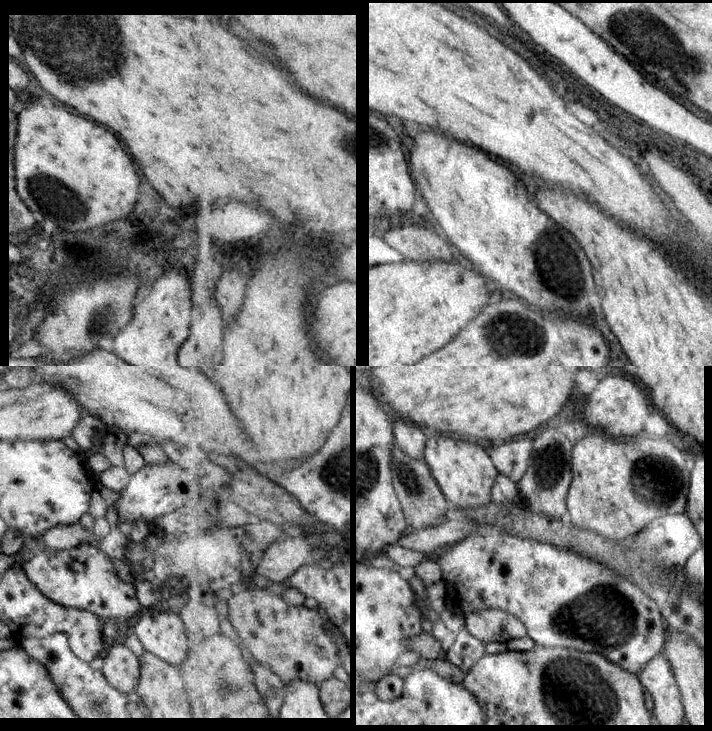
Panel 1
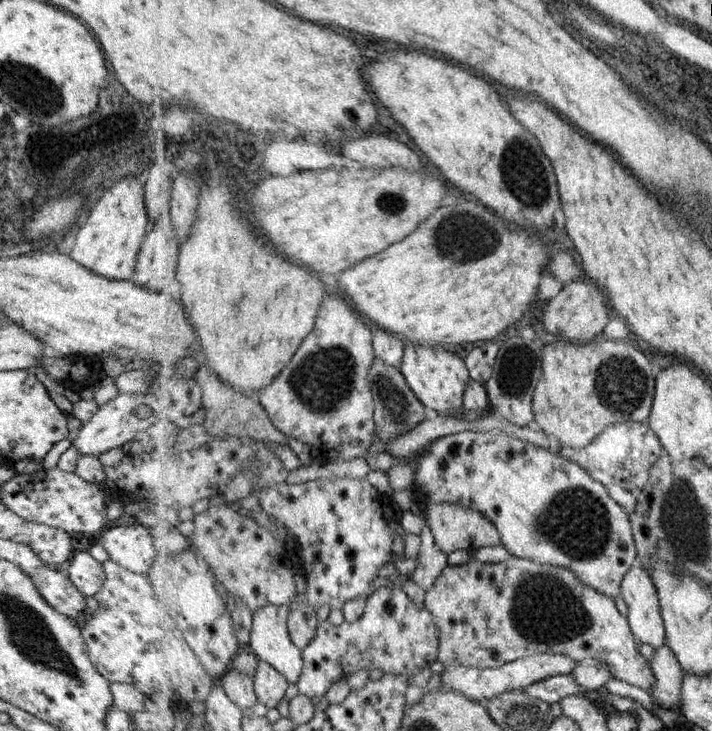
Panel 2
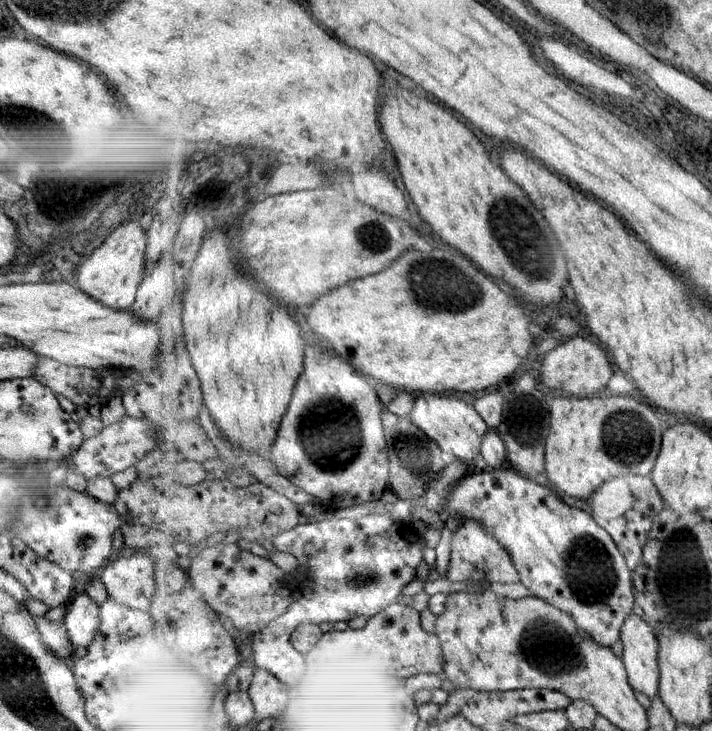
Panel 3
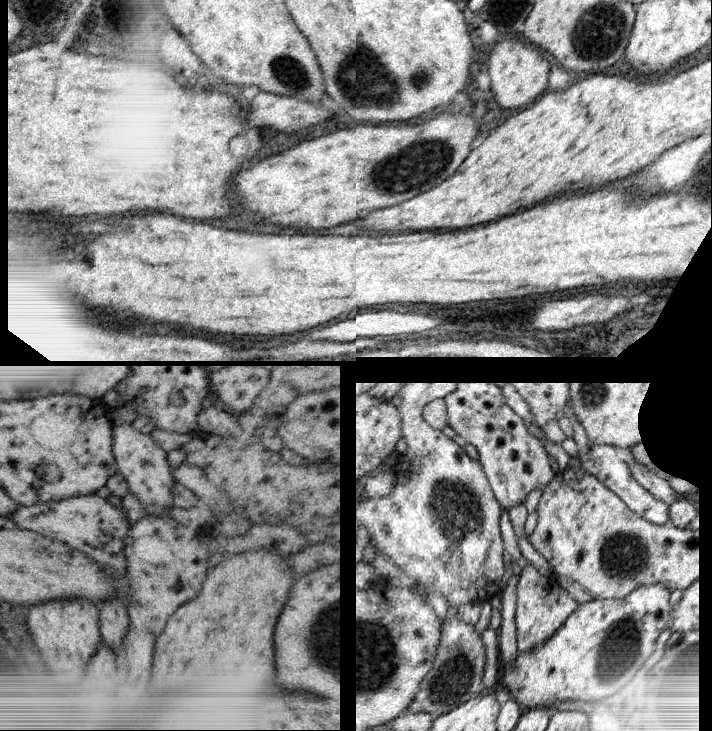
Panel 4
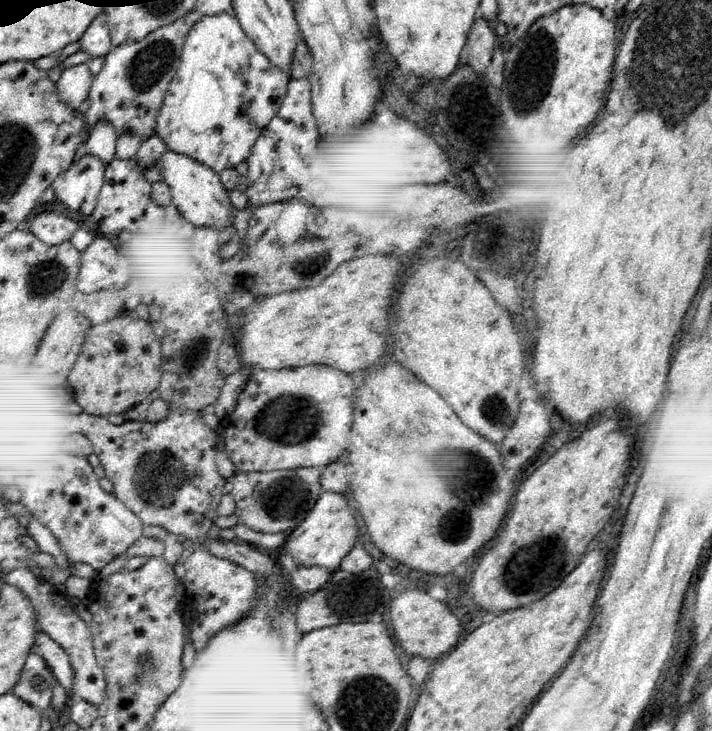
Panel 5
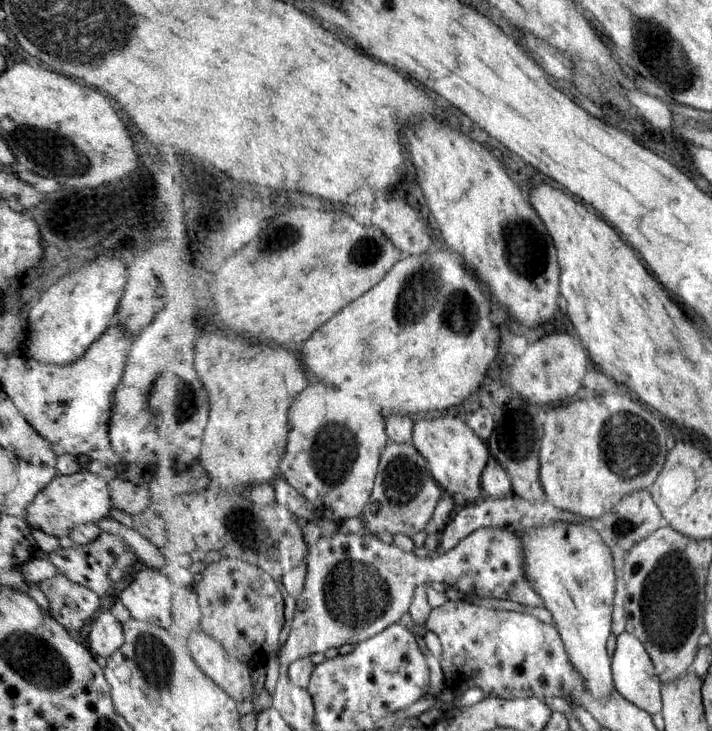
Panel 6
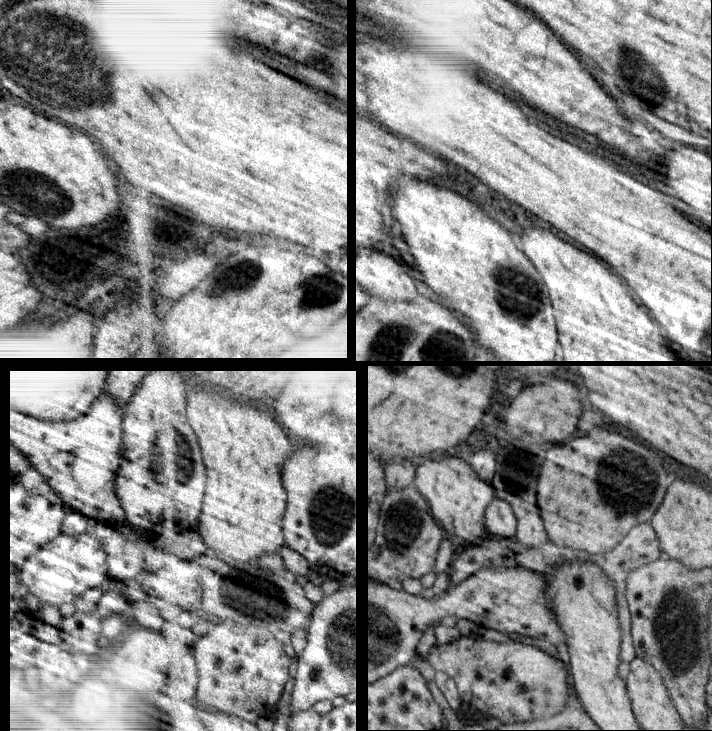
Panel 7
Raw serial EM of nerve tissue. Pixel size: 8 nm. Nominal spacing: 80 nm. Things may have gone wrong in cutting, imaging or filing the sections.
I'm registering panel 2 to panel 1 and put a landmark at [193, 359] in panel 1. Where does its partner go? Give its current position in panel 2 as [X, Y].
[152, 252]

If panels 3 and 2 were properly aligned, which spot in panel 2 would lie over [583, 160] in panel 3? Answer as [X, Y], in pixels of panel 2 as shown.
[590, 115]

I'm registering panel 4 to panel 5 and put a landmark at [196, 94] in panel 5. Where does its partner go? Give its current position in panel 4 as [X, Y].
[47, 419]

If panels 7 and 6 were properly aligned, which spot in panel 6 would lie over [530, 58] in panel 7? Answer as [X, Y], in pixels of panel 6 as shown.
[555, 28]

